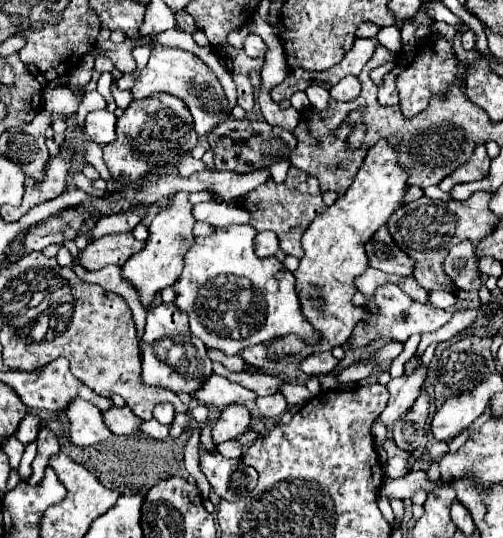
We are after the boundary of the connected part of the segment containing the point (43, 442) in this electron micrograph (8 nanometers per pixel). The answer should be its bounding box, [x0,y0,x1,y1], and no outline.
[30,423,60,485]

